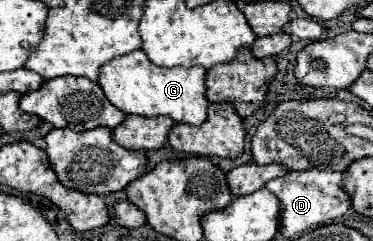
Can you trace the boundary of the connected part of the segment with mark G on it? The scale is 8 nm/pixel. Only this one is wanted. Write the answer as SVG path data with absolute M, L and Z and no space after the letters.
M143 49L131 51L123 57L117 57L105 63L99 71L99 85L119 111L127 115L143 115L157 117L167 115L177 123L201 125L207 117L209 101L205 99L205 69L201 67L159 67L147 61Z

